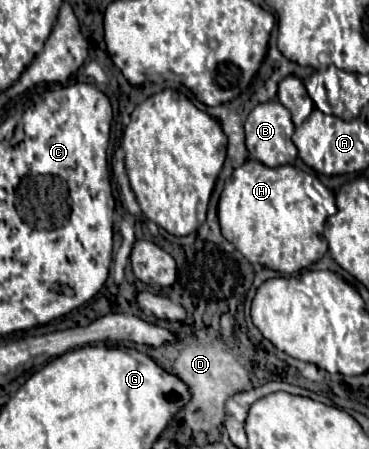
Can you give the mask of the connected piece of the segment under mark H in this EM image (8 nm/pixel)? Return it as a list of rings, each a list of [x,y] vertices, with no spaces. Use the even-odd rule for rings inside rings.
[[[247,160],[231,174],[231,178],[227,178],[221,192],[217,208],[221,232],[251,264],[257,262],[283,274],[299,272],[301,268],[307,268],[313,262],[321,260],[328,251],[323,230],[327,217],[336,212],[335,196],[330,193],[333,192],[326,188],[316,175],[304,173],[294,165],[269,168],[257,160]]]

